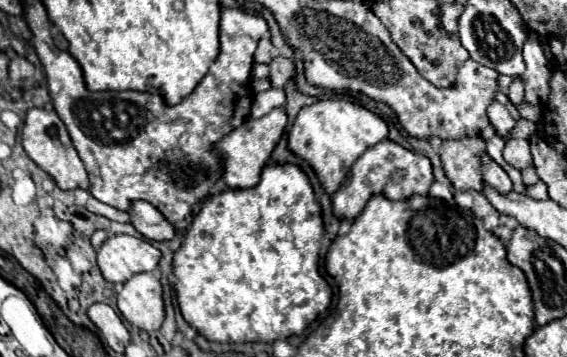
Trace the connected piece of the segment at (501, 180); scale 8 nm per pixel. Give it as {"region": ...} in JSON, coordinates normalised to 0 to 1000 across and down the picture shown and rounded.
{"region":[[[862,437],[852,443],[852,476],[855,476],[855,499],[866,521],[873,521],[873,532],[880,532],[880,543],[894,543],[894,532],[905,527],[905,510],[898,504],[894,482]]]}

